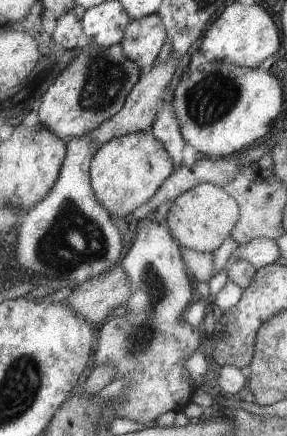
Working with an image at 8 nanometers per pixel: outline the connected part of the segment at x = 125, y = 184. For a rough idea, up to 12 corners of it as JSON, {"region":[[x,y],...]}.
{"region":[[152,130],[104,144],[91,172],[114,217],[138,214],[176,171]]}

